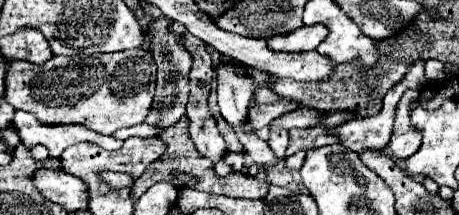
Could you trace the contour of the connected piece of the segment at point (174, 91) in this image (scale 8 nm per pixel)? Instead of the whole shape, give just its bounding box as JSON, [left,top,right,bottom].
[148,17,192,129]

